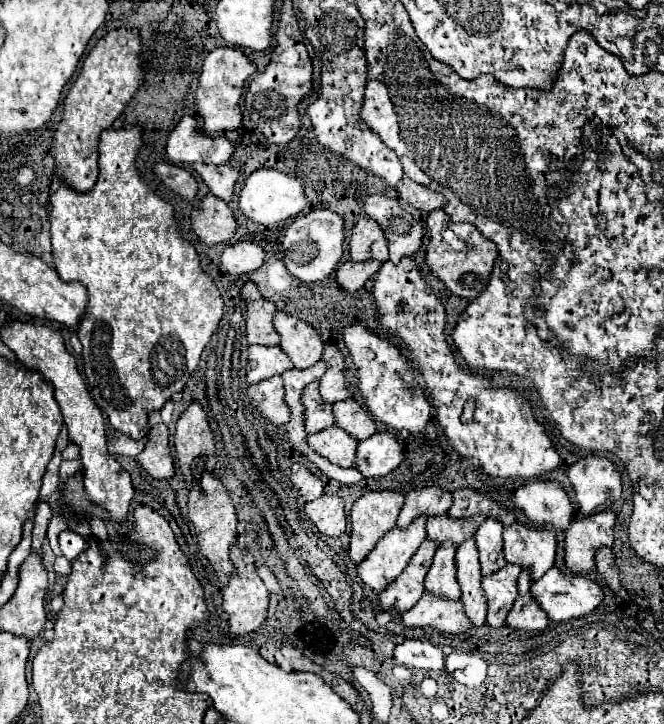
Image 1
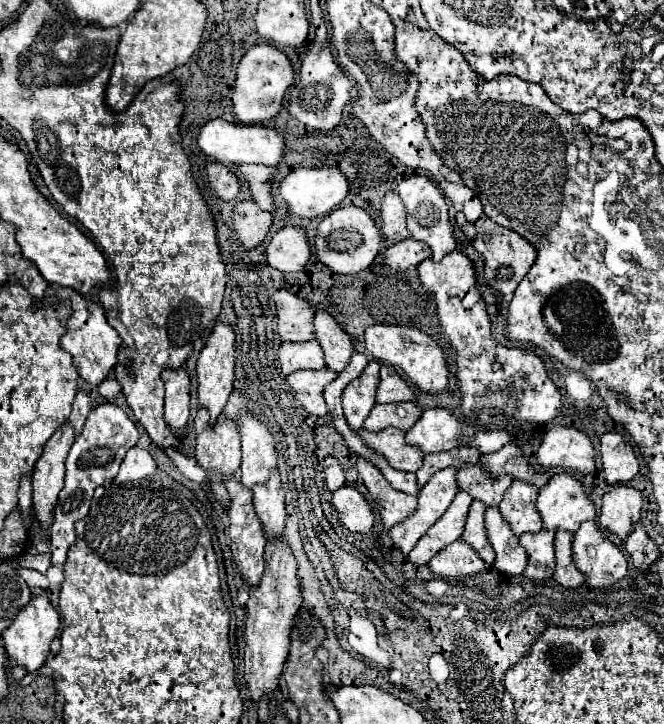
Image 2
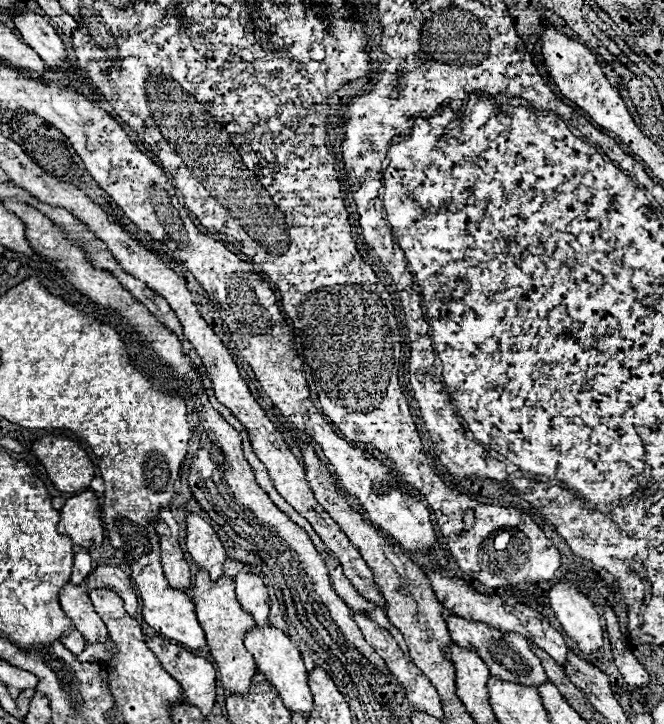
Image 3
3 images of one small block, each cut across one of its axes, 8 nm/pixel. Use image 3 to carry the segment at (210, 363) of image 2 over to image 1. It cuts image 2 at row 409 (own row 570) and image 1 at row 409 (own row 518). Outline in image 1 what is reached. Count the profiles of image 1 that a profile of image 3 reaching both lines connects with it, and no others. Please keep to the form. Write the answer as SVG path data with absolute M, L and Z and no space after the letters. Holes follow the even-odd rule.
M192 402L176 422L174 448L176 448L176 458L180 462L182 474L188 482L196 480L204 466L212 470L216 462L214 434L210 430L208 414L198 402Z

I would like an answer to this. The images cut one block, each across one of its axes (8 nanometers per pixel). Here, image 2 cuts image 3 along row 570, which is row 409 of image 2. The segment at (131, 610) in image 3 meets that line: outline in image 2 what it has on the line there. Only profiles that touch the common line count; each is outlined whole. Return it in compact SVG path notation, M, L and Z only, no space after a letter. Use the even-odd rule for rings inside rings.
M102 402L100 406L92 408L86 424L76 436L72 450L66 460L66 482L60 490L56 508L54 508L54 524L50 526L50 554L52 554L52 566L62 566L66 562L66 552L74 544L74 522L82 520L92 504L94 488L104 484L106 480L112 482L118 474L118 468L122 464L122 458L126 452L138 442L138 428L128 418L128 414L114 402Z

